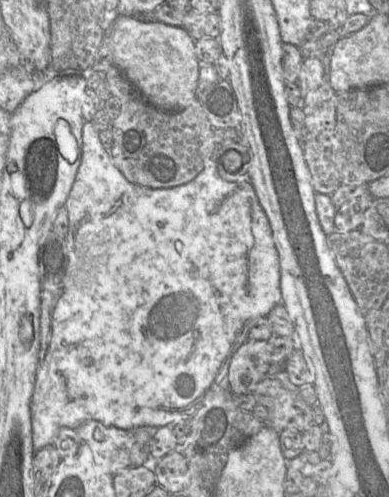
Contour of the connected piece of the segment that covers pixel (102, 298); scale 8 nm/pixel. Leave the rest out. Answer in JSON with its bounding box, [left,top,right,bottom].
[31,121,282,451]

